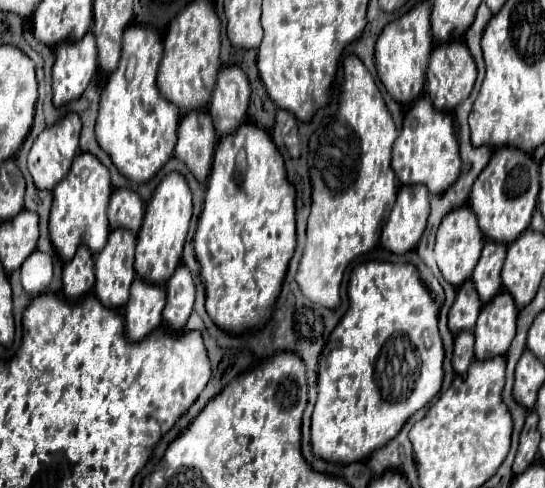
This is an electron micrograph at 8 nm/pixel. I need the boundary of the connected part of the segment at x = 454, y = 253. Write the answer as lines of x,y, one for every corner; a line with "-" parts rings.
462,205
462,207
456,207
452,209
440,223
438,227
438,233
436,233
436,263
442,271
442,277
458,287
462,285
462,281
466,281
466,277
472,275
472,269
480,257
480,251
482,251
482,245
484,245
484,235
482,231
478,229
478,219
474,217
472,209
468,205

